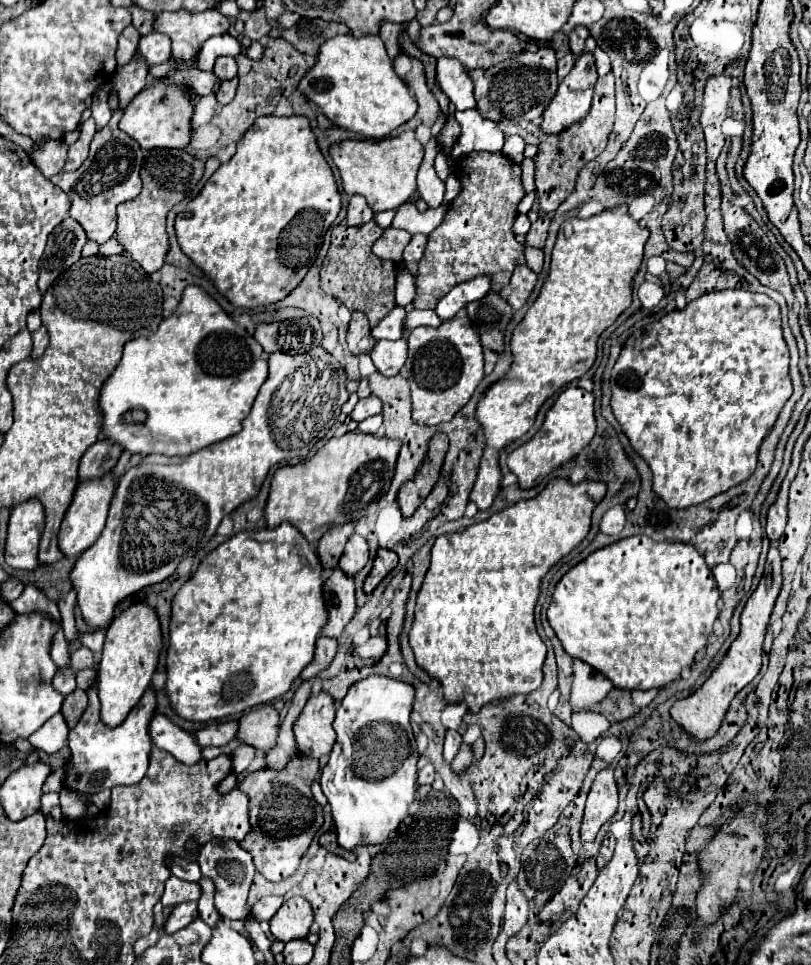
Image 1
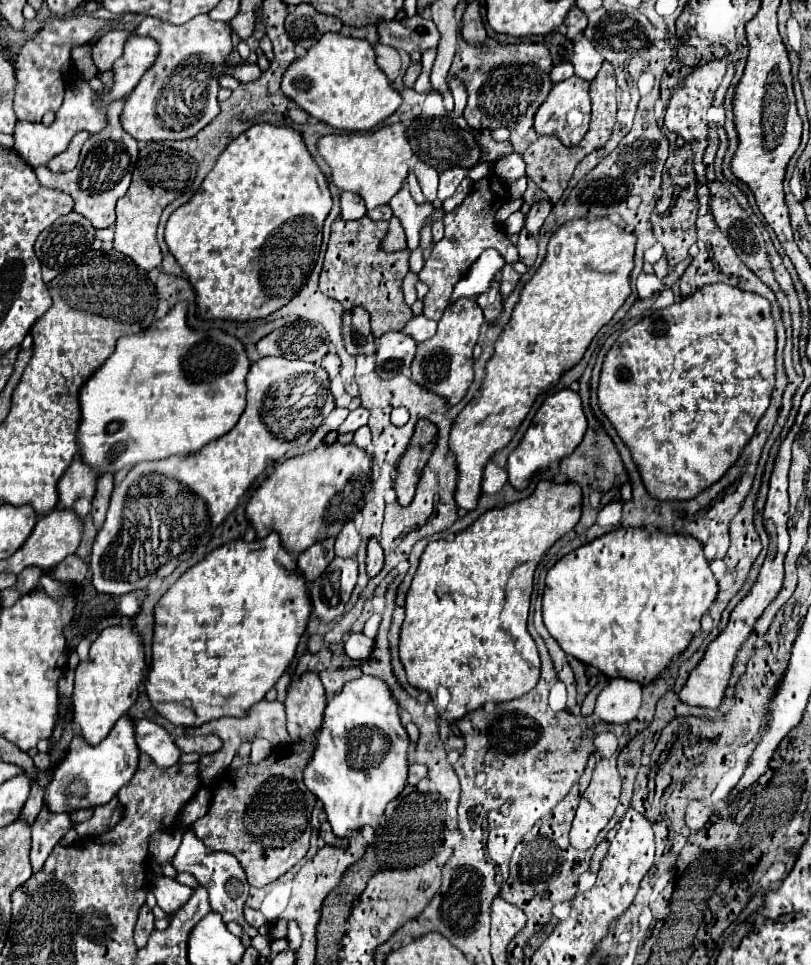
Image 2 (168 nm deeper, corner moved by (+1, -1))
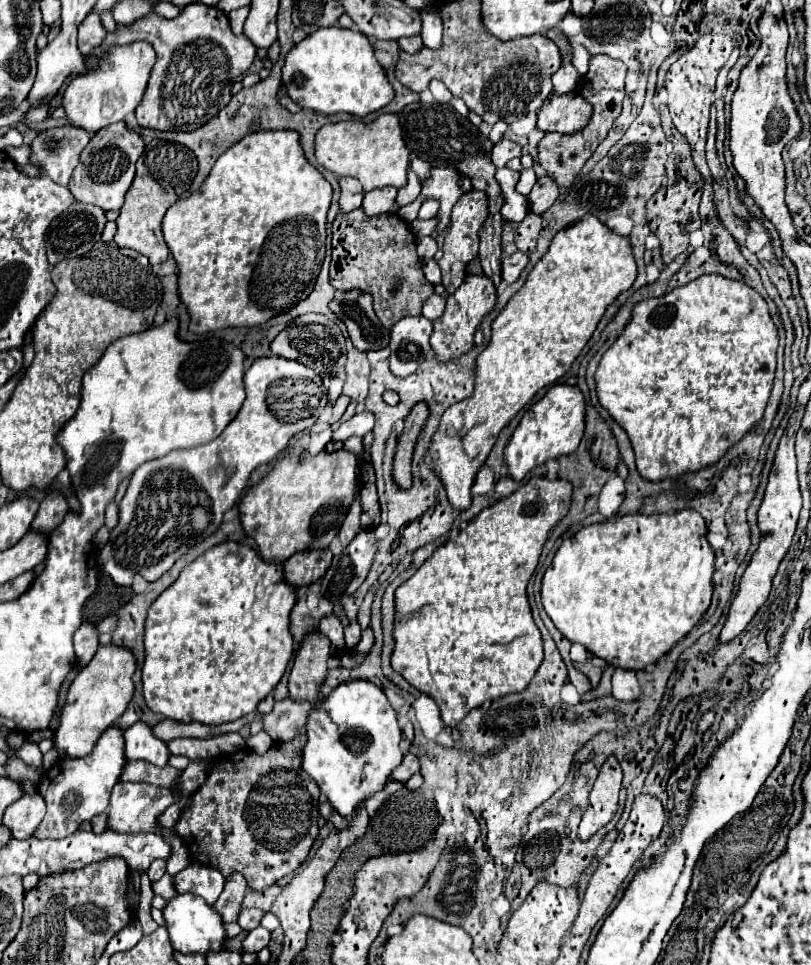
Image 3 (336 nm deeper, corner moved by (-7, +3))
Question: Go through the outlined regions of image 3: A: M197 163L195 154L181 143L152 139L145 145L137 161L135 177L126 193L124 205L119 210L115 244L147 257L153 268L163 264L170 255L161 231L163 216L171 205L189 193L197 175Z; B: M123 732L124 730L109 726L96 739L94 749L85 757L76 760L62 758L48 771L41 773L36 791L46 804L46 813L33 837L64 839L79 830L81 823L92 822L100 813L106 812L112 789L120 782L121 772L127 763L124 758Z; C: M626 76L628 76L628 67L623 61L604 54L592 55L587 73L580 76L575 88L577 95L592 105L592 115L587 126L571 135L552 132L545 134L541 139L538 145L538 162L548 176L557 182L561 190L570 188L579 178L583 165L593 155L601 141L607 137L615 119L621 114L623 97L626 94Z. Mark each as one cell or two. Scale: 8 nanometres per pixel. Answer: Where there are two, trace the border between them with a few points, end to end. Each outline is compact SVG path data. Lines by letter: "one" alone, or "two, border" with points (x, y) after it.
A: one
B: one
C: one

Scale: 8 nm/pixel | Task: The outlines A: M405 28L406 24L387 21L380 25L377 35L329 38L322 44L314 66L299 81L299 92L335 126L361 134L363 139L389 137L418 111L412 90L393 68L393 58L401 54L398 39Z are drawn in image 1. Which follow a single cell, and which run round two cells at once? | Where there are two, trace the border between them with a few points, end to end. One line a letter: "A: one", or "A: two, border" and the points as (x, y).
A: two, border (377, 34), (383, 43), (387, 55), (392, 59)

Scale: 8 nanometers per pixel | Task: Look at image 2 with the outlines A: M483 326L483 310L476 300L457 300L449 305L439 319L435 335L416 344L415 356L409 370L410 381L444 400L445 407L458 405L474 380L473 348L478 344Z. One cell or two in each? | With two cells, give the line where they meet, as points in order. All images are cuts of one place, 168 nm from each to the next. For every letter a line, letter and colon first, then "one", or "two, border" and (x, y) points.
A: one

